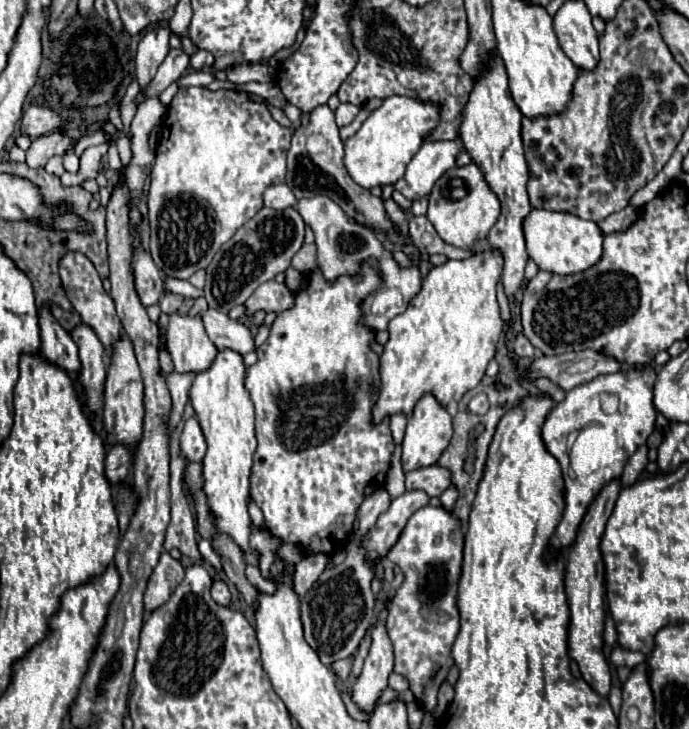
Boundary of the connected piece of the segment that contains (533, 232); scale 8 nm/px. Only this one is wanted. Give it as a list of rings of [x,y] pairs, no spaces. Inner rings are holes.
[[[532,210],[530,216],[524,220],[524,236],[526,236],[526,248],[530,258],[538,264],[540,270],[552,272],[552,274],[578,274],[594,264],[604,254],[604,232],[596,222],[582,220],[572,214],[564,212],[546,212],[546,210]]]

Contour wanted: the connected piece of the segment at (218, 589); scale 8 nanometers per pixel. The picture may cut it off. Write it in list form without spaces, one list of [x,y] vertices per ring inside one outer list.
[[[216,580],[216,582],[212,584],[212,598],[214,598],[218,604],[228,606],[228,602],[230,602],[230,590],[228,590],[228,586],[226,586],[222,580]]]

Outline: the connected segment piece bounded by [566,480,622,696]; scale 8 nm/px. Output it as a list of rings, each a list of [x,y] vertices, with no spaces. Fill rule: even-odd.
[[[612,480],[590,504],[582,524],[578,538],[572,548],[568,548],[568,564],[566,564],[566,596],[570,606],[570,630],[568,630],[568,652],[578,662],[582,678],[592,686],[592,690],[600,696],[610,694],[612,674],[608,660],[602,652],[604,646],[604,560],[600,552],[600,540],[604,536],[606,520],[612,516],[614,504],[620,494],[620,480]]]

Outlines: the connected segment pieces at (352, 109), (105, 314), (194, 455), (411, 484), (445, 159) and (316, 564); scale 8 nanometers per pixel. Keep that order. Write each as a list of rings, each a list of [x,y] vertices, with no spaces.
[[[340,104],[338,110],[336,110],[336,124],[338,126],[346,126],[350,124],[358,114],[358,106],[354,104]]]
[[[68,252],[62,258],[60,272],[62,272],[62,284],[66,288],[68,300],[72,302],[74,310],[82,316],[82,322],[96,332],[96,336],[100,338],[100,342],[104,346],[104,354],[110,358],[114,354],[114,344],[122,338],[122,324],[120,324],[120,320],[116,316],[112,298],[102,288],[102,280],[100,280],[94,264],[86,256],[82,256],[78,252]]]
[[[190,418],[184,426],[184,432],[180,436],[180,452],[182,458],[186,462],[202,462],[204,454],[206,454],[206,446],[204,446],[204,436],[202,430],[198,426],[196,418]]]
[[[442,466],[418,468],[406,474],[406,490],[424,490],[428,496],[440,496],[452,486],[452,474]]]
[[[460,140],[424,142],[412,162],[406,166],[406,174],[394,184],[410,202],[430,194],[436,180],[456,166],[456,156],[462,150]]]
[[[304,556],[298,564],[296,564],[296,572],[292,578],[292,590],[298,596],[304,596],[310,586],[318,580],[318,576],[324,572],[328,562],[328,556]]]

